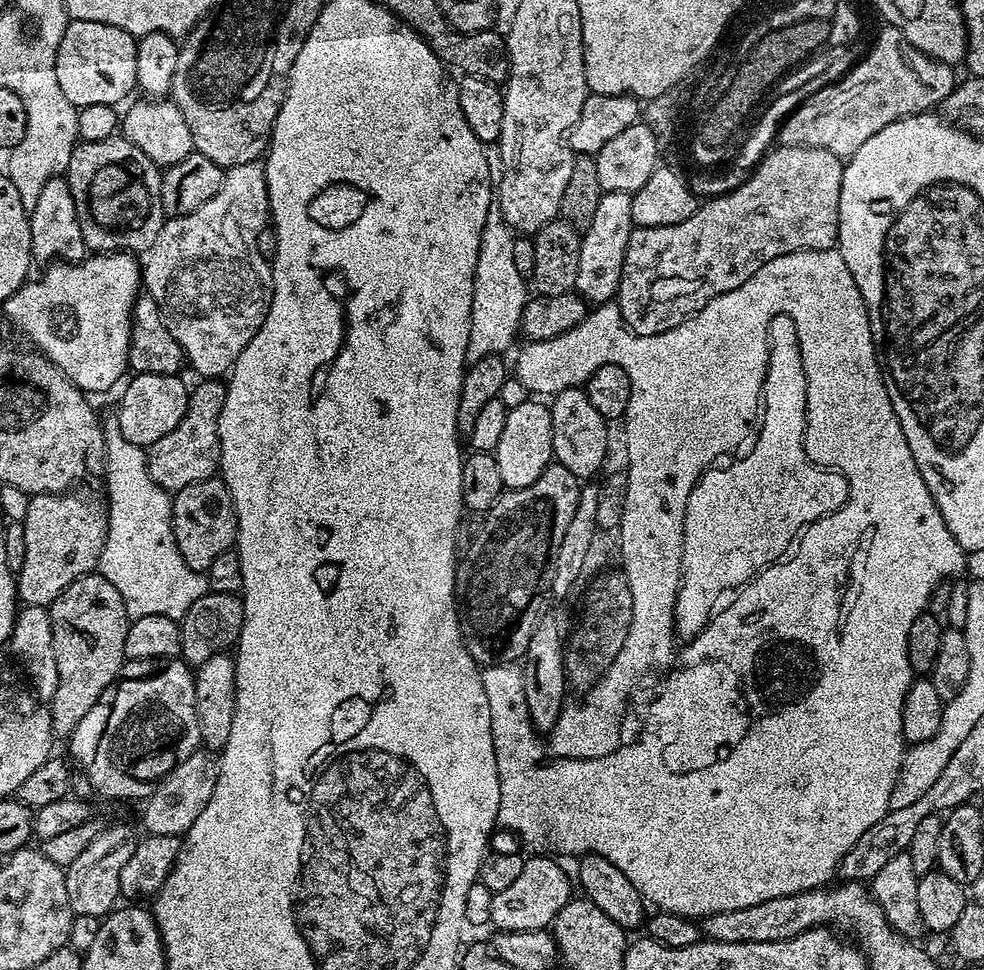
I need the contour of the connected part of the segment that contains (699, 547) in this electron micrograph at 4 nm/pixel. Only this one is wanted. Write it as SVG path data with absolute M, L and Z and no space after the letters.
M786 314L775 316L768 327L768 369L764 381L768 384L769 410L764 435L755 455L744 464L728 469L728 472L716 472L705 477L703 483L697 483L694 490L690 490L684 515L684 554L678 565L680 589L677 592L675 589L674 603L670 608L677 637L697 636L712 619L717 607L716 599L723 592L739 589L769 564L777 563L808 525L837 512L848 500L848 479L842 473L837 471L833 476L824 476L824 472L812 472L812 468L808 468L809 455L804 443L808 379L794 318Z

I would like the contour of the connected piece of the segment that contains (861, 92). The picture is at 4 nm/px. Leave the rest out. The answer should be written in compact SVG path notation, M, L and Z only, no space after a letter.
M884 26L861 64L854 65L845 76L843 73L836 83L806 98L784 119L778 129L779 143L786 148L821 148L841 158L850 157L862 142L874 138L890 122L935 109L935 104L943 105L958 83L958 76L952 72L955 71L949 65L910 46L902 30Z

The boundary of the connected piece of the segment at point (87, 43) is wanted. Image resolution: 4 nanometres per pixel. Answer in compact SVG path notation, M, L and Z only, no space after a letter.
M69 19L66 34L62 34L62 42L58 42L56 55L58 86L62 86L62 94L66 94L78 110L95 104L116 106L119 100L127 101L127 96L136 88L136 41L137 37L126 30L106 22Z

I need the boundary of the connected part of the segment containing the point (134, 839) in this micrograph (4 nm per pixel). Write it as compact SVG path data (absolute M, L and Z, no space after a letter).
M116 824L113 828L105 827L100 835L74 858L74 862L65 871L66 894L70 898L70 906L75 915L90 914L105 917L117 907L121 899L120 875L122 866L130 862L130 854L134 854L138 843L138 835L132 828L124 824Z

